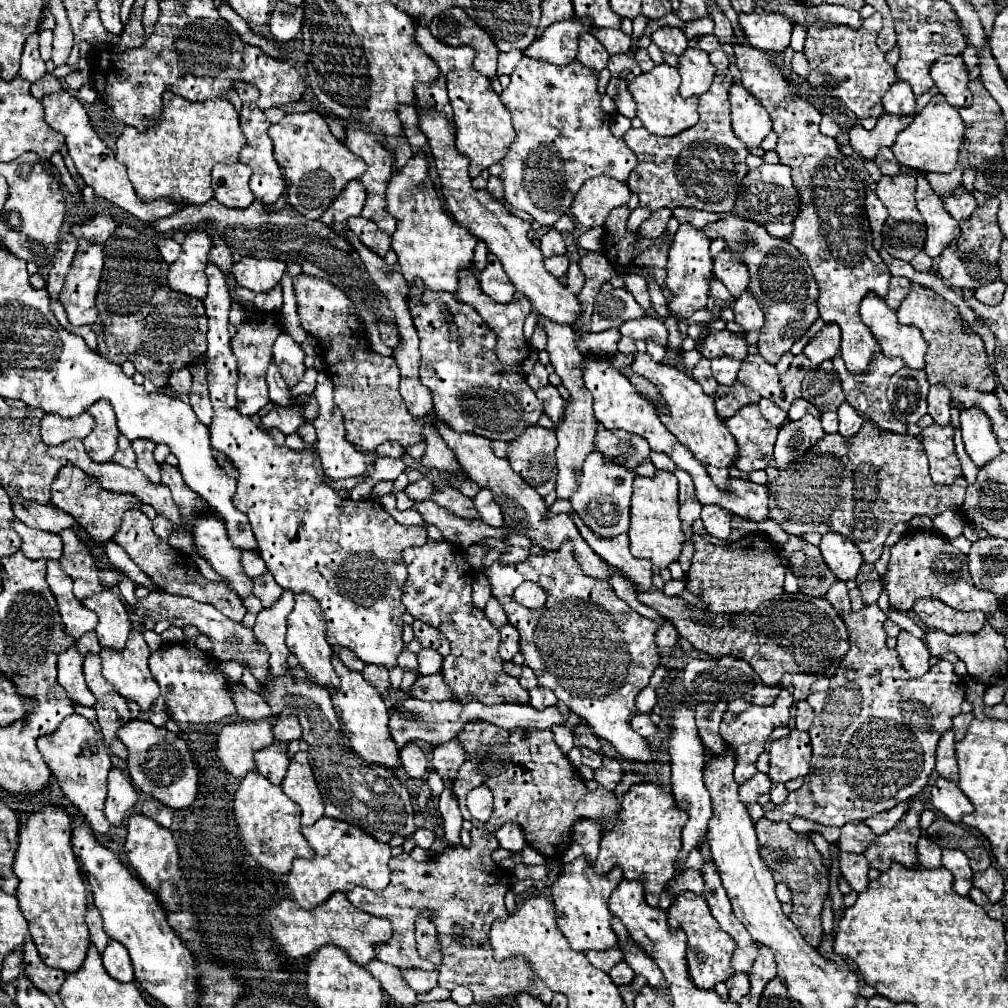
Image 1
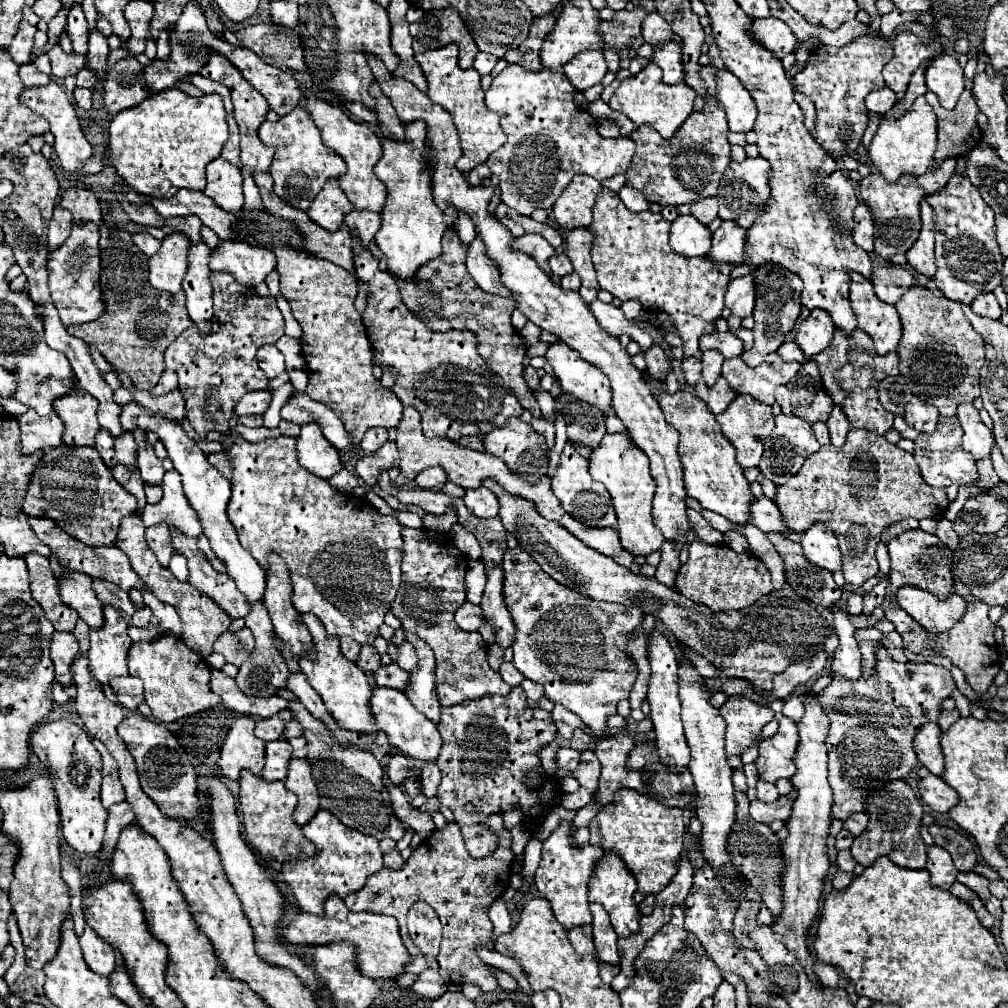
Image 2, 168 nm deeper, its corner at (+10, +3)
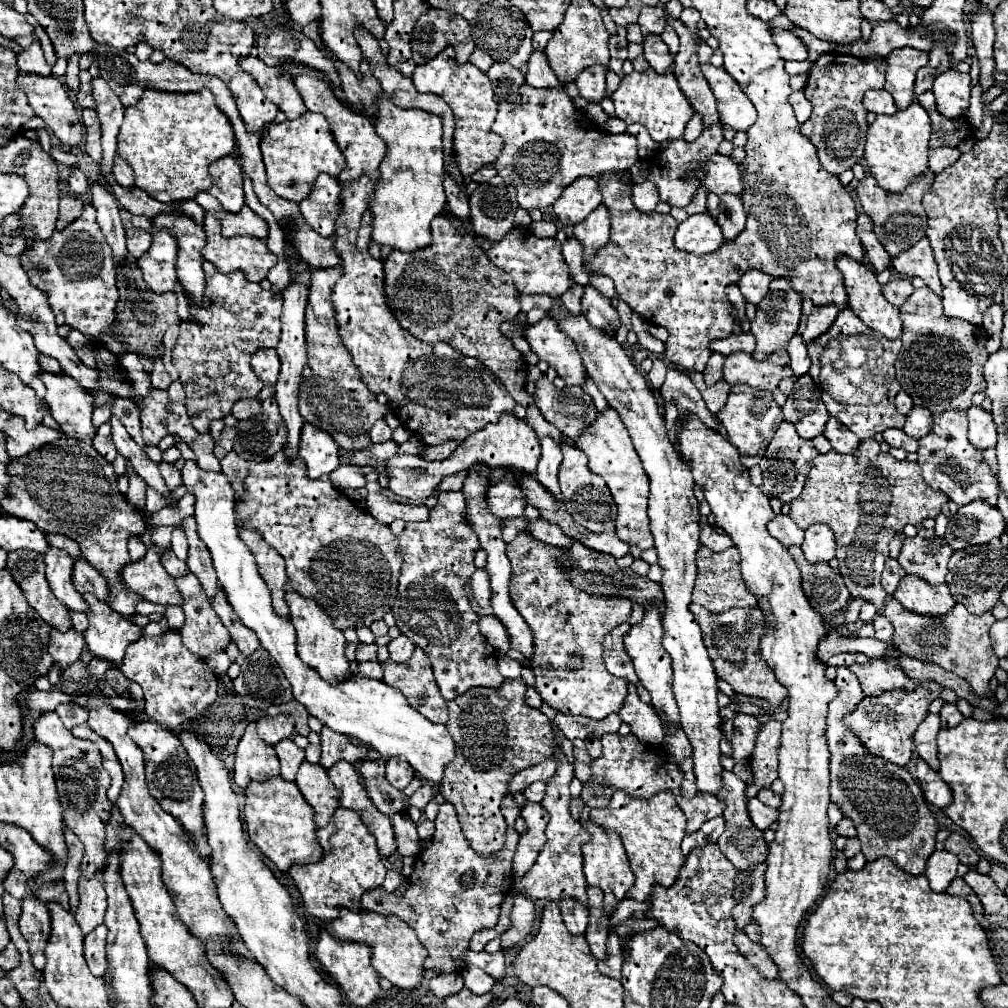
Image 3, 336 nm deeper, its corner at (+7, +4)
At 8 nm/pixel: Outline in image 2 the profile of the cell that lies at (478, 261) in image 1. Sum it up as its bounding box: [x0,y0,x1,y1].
[454,212,476,244]

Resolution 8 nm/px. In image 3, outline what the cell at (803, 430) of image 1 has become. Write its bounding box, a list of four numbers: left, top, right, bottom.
[759,421,819,503]

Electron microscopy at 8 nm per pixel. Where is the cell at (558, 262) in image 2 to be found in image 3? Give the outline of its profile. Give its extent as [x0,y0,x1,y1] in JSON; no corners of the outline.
[563,237,589,286]

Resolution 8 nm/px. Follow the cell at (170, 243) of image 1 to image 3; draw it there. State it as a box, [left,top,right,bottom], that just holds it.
[127,227,151,259]

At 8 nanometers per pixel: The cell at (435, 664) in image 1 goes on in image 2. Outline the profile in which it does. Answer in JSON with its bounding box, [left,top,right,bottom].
[396,642,418,672]

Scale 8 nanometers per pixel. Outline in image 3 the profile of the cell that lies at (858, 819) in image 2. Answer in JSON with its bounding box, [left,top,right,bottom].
[835,817,857,837]

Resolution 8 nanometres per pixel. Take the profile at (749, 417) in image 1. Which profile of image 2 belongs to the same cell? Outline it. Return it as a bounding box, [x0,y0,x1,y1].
[716,394,774,468]

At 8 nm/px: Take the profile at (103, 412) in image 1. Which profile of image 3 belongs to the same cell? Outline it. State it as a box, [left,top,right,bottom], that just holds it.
[41,373,93,441]

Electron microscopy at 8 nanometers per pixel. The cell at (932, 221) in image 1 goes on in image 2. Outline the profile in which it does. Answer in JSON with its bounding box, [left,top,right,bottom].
[906,202,936,278]

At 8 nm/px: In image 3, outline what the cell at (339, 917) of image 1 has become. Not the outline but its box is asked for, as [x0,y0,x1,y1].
[323,909,427,989]

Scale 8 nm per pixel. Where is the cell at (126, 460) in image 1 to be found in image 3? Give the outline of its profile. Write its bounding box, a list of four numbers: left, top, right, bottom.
[93,423,117,463]

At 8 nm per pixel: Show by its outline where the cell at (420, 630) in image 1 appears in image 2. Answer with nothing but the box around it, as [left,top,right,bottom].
[404,632,440,724]

